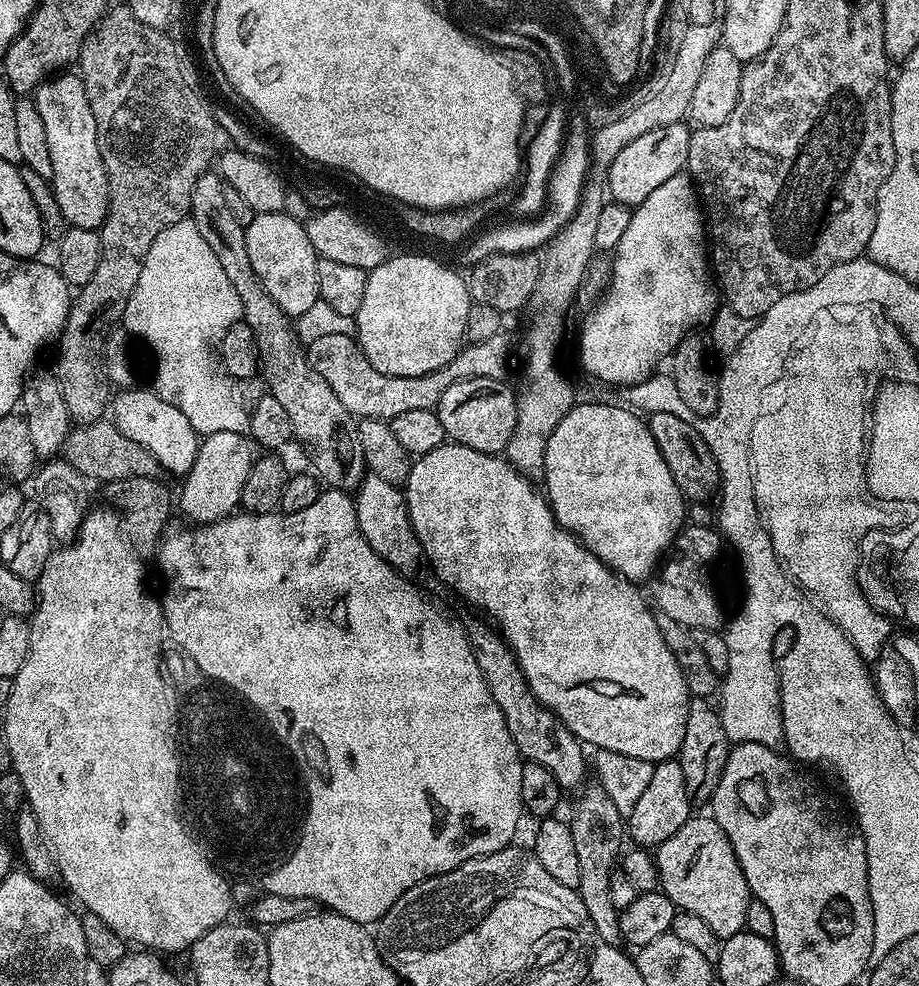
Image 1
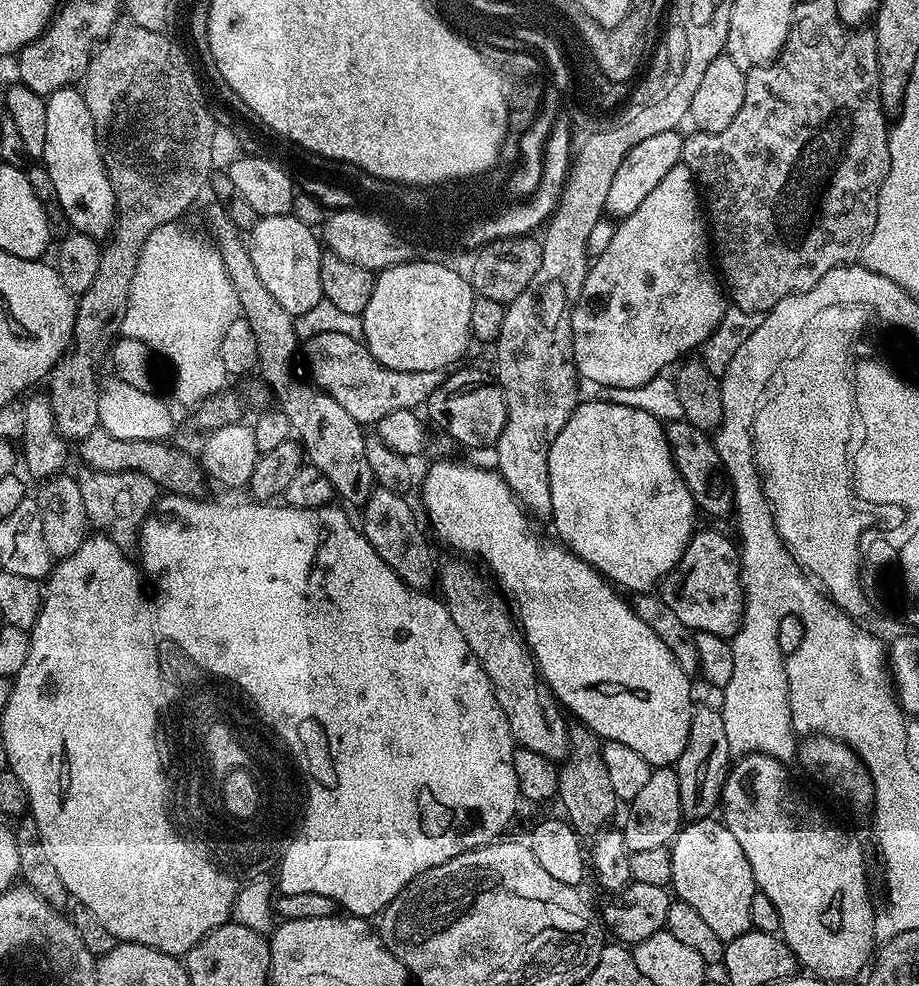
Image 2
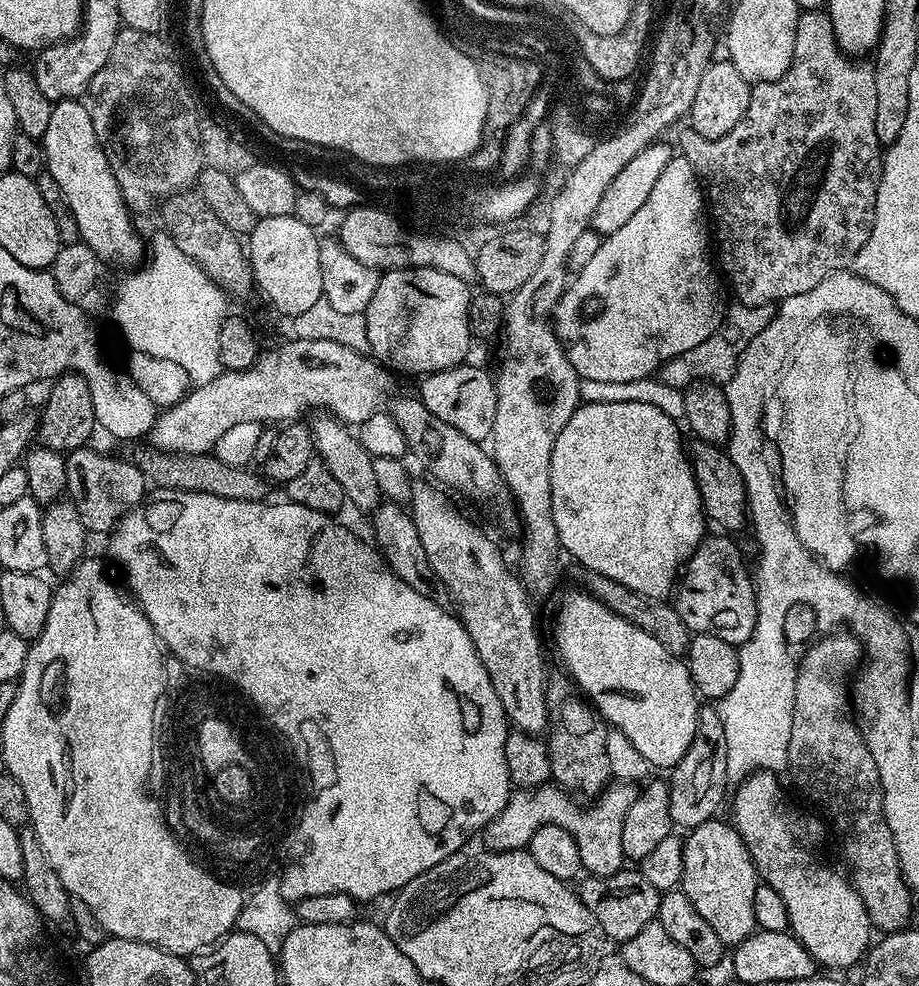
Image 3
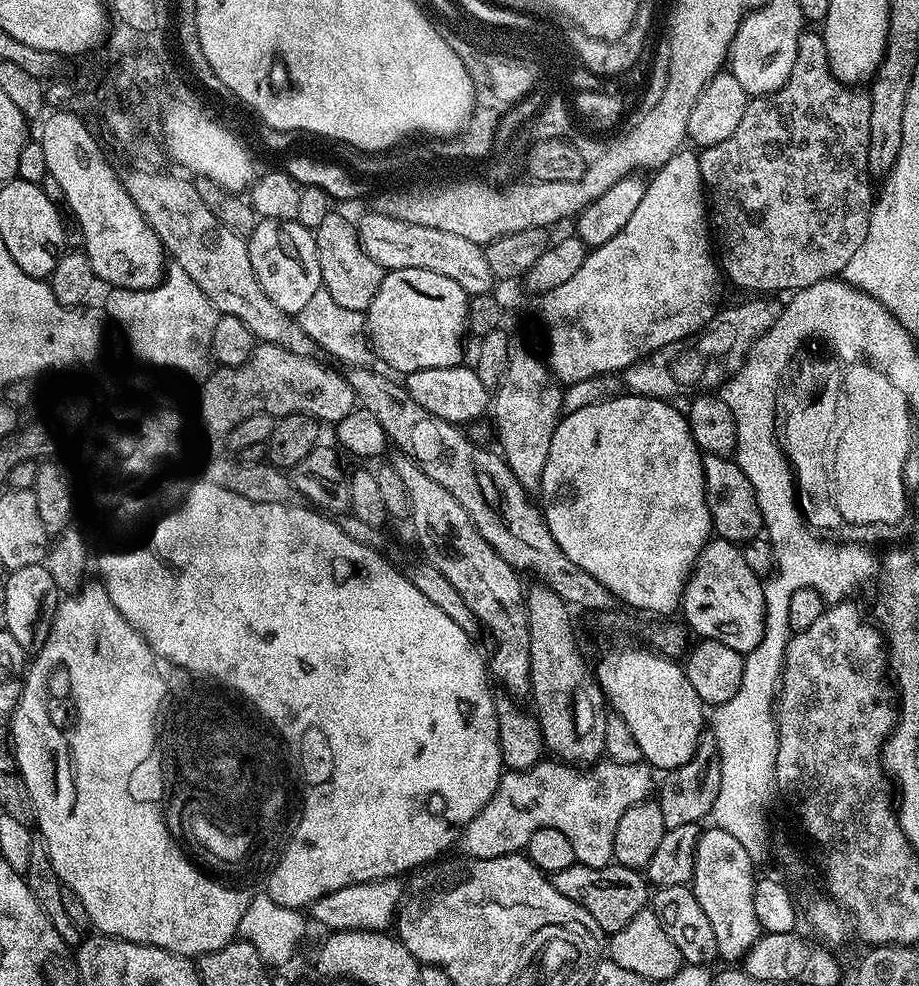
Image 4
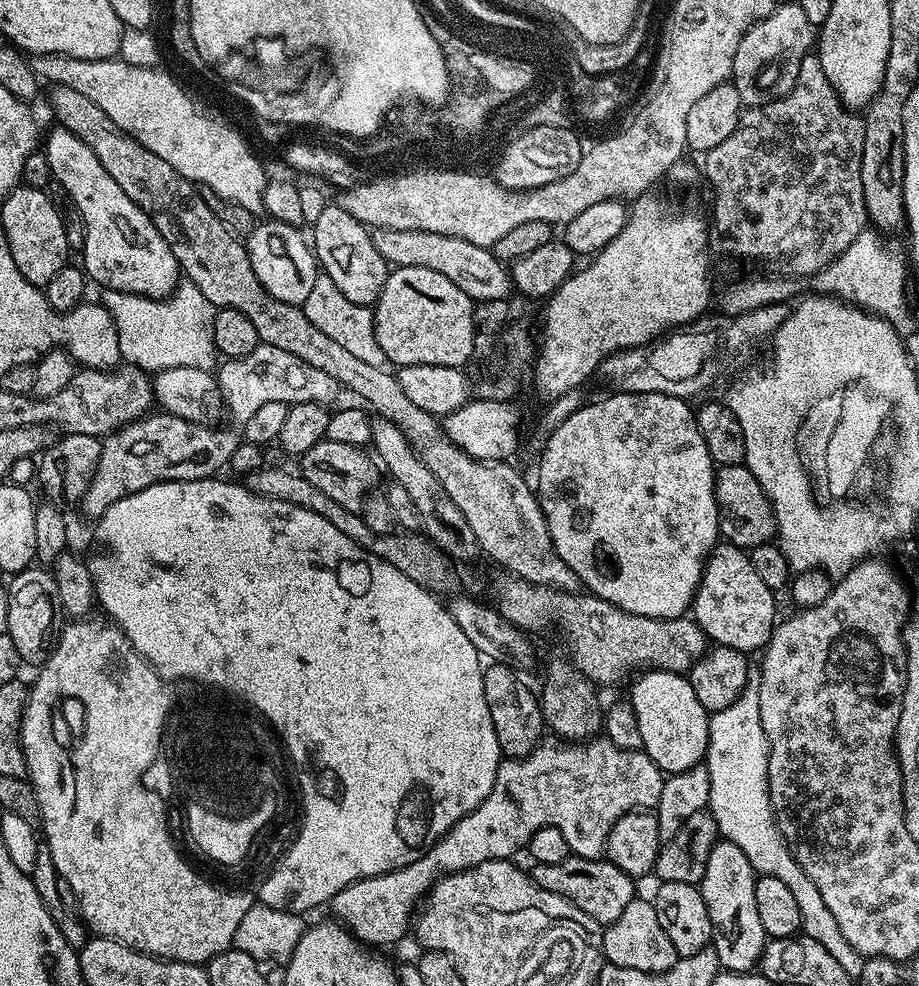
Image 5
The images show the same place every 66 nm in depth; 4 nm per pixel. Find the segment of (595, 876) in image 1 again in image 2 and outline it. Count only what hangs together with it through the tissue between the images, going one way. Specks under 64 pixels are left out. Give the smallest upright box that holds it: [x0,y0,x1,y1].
[558,726,618,838]

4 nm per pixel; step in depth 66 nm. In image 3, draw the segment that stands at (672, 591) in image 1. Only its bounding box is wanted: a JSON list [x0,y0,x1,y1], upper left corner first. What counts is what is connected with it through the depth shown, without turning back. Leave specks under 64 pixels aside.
[674,535,756,646]

